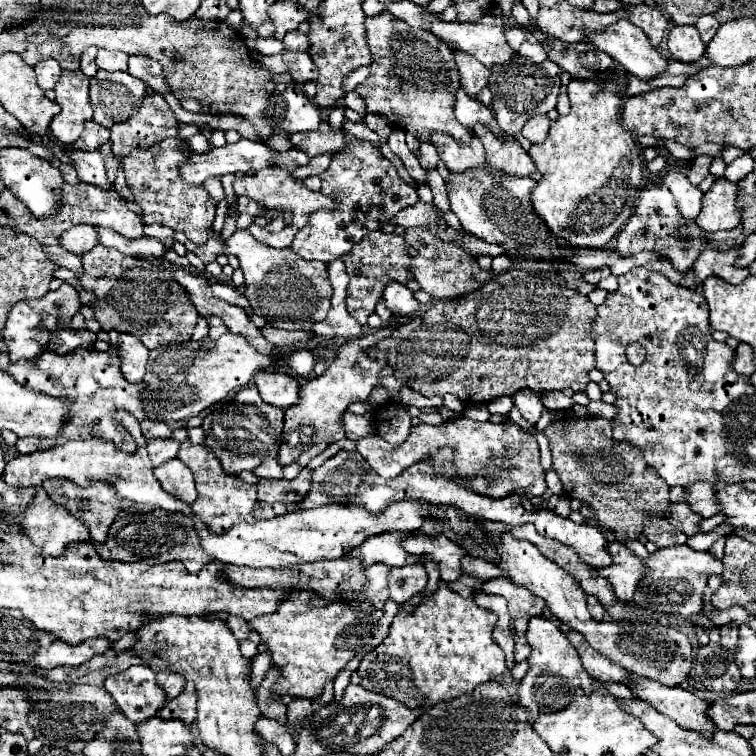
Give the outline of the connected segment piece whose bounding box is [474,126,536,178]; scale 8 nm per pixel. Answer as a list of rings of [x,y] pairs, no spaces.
[[[476,126],[474,134],[484,144],[486,162],[494,170],[504,172],[508,176],[520,176],[520,178],[532,176],[536,172],[536,166],[532,162],[532,158],[522,150],[522,146],[512,136],[504,134],[508,138],[508,142],[500,142],[492,134],[492,130],[488,130],[486,126]]]

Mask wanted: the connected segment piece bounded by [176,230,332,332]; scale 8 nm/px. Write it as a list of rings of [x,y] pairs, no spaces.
[[[236,230],[224,244],[220,236],[210,232],[210,238],[204,246],[194,246],[186,242],[184,234],[176,234],[176,240],[182,242],[190,252],[194,252],[204,264],[216,260],[218,254],[234,254],[240,260],[240,268],[246,280],[246,298],[254,312],[274,328],[284,330],[304,330],[310,332],[316,322],[322,322],[330,310],[332,284],[328,280],[328,268],[324,262],[304,260],[292,254],[290,248],[272,248],[258,242],[248,230]]]

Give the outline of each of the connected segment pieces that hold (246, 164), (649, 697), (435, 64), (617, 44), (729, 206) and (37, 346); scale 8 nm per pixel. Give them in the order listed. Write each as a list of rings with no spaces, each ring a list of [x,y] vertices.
[[[242,138],[236,144],[212,148],[208,154],[194,154],[180,168],[180,174],[186,182],[200,186],[210,176],[272,168],[274,156],[278,156],[278,150],[270,148],[266,142],[252,142]]]
[[[630,674],[630,678],[632,682],[636,682],[636,686],[632,686],[632,692],[640,700],[652,704],[656,710],[660,710],[662,714],[666,714],[668,718],[672,718],[688,730],[696,730],[706,738],[714,736],[716,724],[708,716],[708,700],[700,700],[682,686],[662,686],[660,682],[638,678],[634,674]]]
[[[382,12],[366,18],[366,40],[372,52],[370,76],[356,86],[356,92],[366,102],[370,114],[384,116],[394,130],[412,132],[420,140],[430,140],[432,134],[440,132],[468,144],[472,132],[454,116],[458,68],[454,52],[432,32],[422,28],[410,28],[396,16]]]
[[[620,20],[604,32],[588,32],[590,42],[620,62],[632,76],[650,82],[668,68],[668,60],[658,54],[648,36],[632,22]]]
[[[718,178],[702,198],[702,210],[696,224],[706,232],[732,230],[740,224],[742,216],[736,206],[740,186],[726,178]]]
[[[66,282],[58,290],[48,292],[44,298],[18,302],[10,310],[8,322],[4,328],[4,340],[8,346],[10,360],[18,362],[18,360],[28,360],[28,358],[38,358],[44,350],[48,350],[48,344],[50,344],[48,334],[56,334],[60,326],[70,326],[70,320],[80,310],[80,306],[82,304],[78,300],[78,292]]]

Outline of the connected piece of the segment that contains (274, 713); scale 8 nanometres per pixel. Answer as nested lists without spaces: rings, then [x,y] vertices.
[[[270,668],[262,684],[256,688],[258,706],[264,716],[286,722],[286,704],[282,704],[281,698],[272,692],[272,686],[278,682],[278,678],[280,678],[280,672],[276,668]]]

